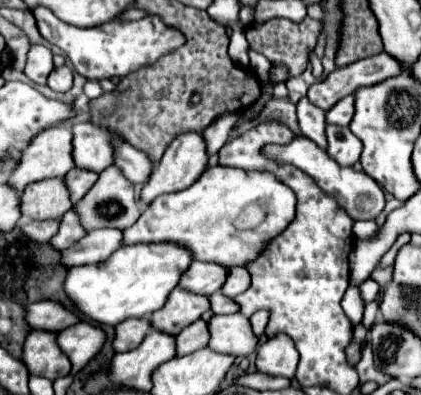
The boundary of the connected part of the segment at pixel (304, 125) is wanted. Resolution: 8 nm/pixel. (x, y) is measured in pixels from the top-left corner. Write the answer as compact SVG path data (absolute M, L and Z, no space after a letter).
M301 97L301 101L297 103L297 117L299 117L303 135L325 149L325 145L327 145L327 141L325 141L325 111L321 111L319 107L313 107L313 103L309 105L307 97Z

